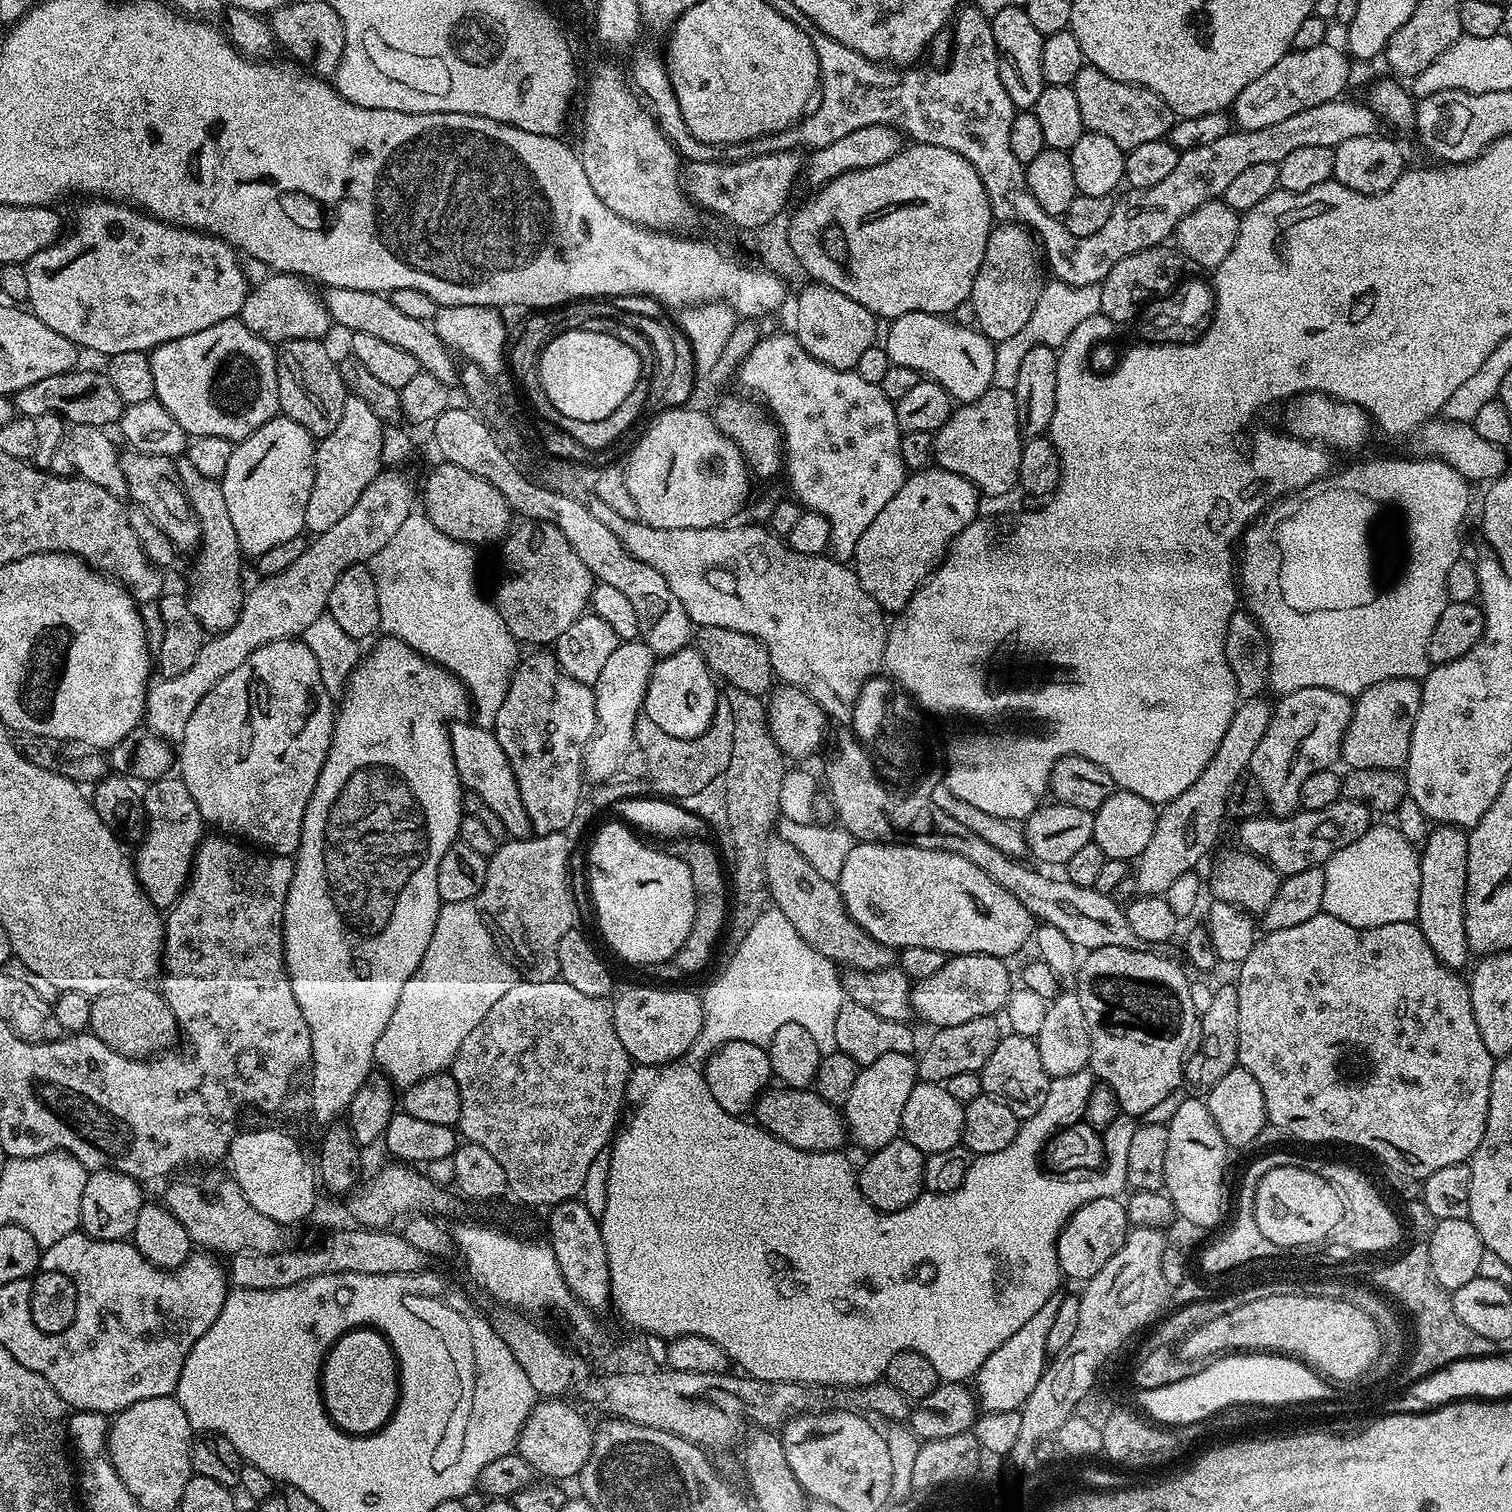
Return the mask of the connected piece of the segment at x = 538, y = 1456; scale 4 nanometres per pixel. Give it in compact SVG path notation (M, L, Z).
M544 1398L532 1407L532 1413L520 1431L516 1443L516 1452L526 1458L533 1473L542 1475L552 1482L565 1482L571 1478L579 1477L582 1466L590 1458L592 1449L593 1425L584 1421L584 1416L576 1408L564 1404L560 1398Z

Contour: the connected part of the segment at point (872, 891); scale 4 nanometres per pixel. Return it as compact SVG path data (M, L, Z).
M856 842L846 857L838 881L840 896L848 913L856 924L866 930L878 942L887 948L903 950L910 946L926 946L926 950L938 950L954 956L966 954L986 954L1009 958L1024 948L1024 943L1034 936L1034 921L1030 910L1006 894L998 882L994 882L974 862L958 858L946 850L913 848L910 844L869 844Z

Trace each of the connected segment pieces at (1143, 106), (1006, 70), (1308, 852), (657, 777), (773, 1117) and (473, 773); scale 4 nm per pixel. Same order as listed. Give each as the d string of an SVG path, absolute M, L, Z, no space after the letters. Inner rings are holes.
M1091 66L1078 70L1078 78L1074 78L1070 87L1078 98L1085 129L1106 134L1106 138L1111 138L1119 148L1125 150L1165 139L1178 119L1170 106L1166 106L1166 102L1162 102L1162 98L1154 94L1154 90L1118 82L1118 78L1110 78L1110 74L1102 74L1102 70Z
M1024 8L1001 10L990 19L1002 86L1006 86L1006 94L1010 94L1010 102L1017 110L1035 109L1038 94L1042 94L1046 86L1042 74L1042 46L1045 36L1033 26L1030 14L1026 14Z
M1341 798L1322 810L1301 810L1289 817L1261 814L1241 820L1236 836L1245 853L1265 860L1281 877L1286 877L1298 874L1298 870L1327 864L1335 852L1342 850L1342 846L1350 846L1350 842L1358 842L1358 838L1362 838L1373 824L1373 813L1366 805Z
M717 695L714 718L710 726L698 738L689 740L674 738L666 734L666 730L658 730L658 726L654 726L648 716L641 714L636 720L631 743L636 744L641 758L644 759L644 773L641 776L631 776L624 772L620 780L612 778L607 782L597 783L592 792L594 807L608 810L622 799L643 797L645 794L682 802L690 794L698 794L702 786L721 779L726 766L730 766L730 750L734 750L734 710L730 710L727 695Z
M777 1087L777 1092L765 1091L755 1101L754 1117L759 1127L776 1136L782 1142L807 1152L839 1152L846 1144L846 1125L837 1105L826 1102L808 1088Z
M453 721L449 725L452 757L458 770L461 785L480 798L501 818L505 833L513 839L525 839L532 832L530 818L522 805L513 768L506 758L495 733L483 725L470 721Z

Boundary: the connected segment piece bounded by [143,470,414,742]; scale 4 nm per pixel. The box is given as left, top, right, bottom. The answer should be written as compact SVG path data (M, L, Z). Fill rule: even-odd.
M381 470L374 478L374 482L370 482L370 486L366 486L366 490L362 490L358 502L354 502L354 506L350 506L350 514L346 514L346 518L341 518L335 526L330 526L330 530L319 533L313 539L316 541L312 540L307 545L305 553L299 555L286 570L258 579L260 581L253 588L251 585L245 591L244 605L238 614L238 622L234 622L234 626L227 632L205 639L202 650L198 650L198 658L194 661L194 666L190 666L190 670L185 670L175 678L157 679L157 684L155 681L149 687L148 697L144 703L143 719L147 731L169 742L179 741L186 730L186 722L190 722L190 714L194 714L194 710L198 710L198 702L202 702L202 698L206 698L206 694L210 694L210 690L214 690L214 686L218 686L218 682L222 678L226 678L226 674L230 674L230 670L238 670L238 666L242 666L242 662L246 662L246 658L251 652L270 642L303 637L306 626L310 626L310 622L314 622L314 618L327 613L330 590L334 590L334 582L338 582L338 578L350 566L367 565L378 554L378 550L382 550L382 546L386 546L386 542L390 542L390 538L394 538L394 533L402 527L402 522L406 522L406 518L413 515L412 484L402 473L403 471L400 470Z

